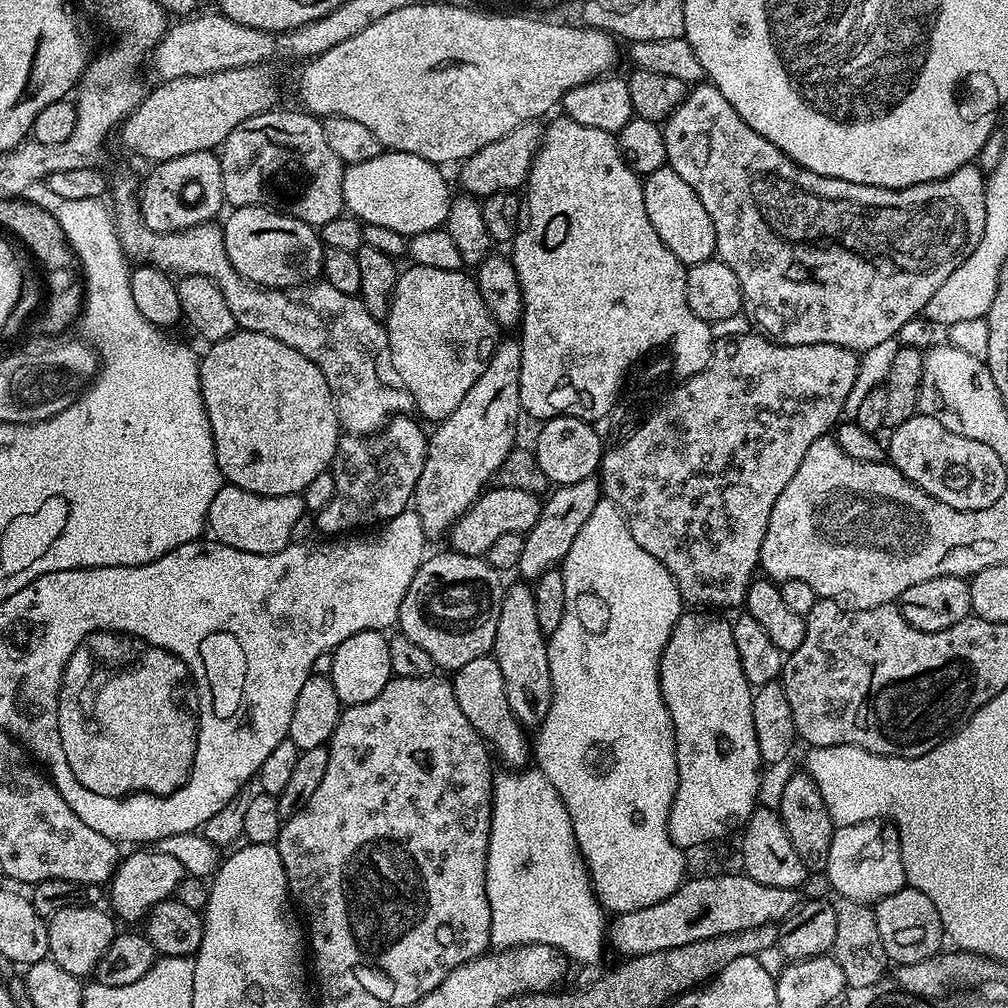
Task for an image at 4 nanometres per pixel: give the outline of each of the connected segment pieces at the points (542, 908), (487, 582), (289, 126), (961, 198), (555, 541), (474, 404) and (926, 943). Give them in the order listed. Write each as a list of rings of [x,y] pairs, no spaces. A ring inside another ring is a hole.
[[[535,766],[523,770],[504,770],[495,777],[492,786],[492,821],[490,822],[490,842],[488,843],[488,861],[486,862],[486,898],[490,902],[490,930],[492,944],[497,949],[517,948],[523,944],[545,944],[554,946],[564,953],[569,961],[580,964],[596,964],[600,960],[600,951],[606,948],[606,912],[595,892],[592,891],[592,878],[588,874],[588,866],[580,855],[580,847],[574,838],[574,826],[570,822],[570,814],[566,814],[566,806],[562,798],[558,798],[558,790],[550,786],[550,778],[542,774]]]
[[[451,550],[429,555],[414,574],[406,598],[402,598],[399,631],[410,638],[410,642],[418,642],[418,646],[430,654],[437,669],[457,670],[474,658],[489,655],[506,587],[505,581],[500,580],[503,580],[501,573],[479,556]]]
[[[303,110],[280,111],[263,112],[234,126],[234,130],[230,130],[220,145],[218,155],[222,166],[224,199],[232,208],[271,206],[313,226],[330,222],[345,211],[342,182],[346,165],[338,158],[338,154],[334,154],[334,150],[330,150],[323,123],[317,117]]]
[[[701,82],[689,91],[684,97],[684,101],[680,103],[674,110],[674,114],[670,114],[668,119],[662,125],[664,133],[664,141],[666,142],[666,154],[668,155],[667,167],[674,170],[674,174],[682,177],[689,186],[694,189],[694,194],[698,194],[698,198],[702,198],[702,206],[706,206],[706,210],[710,214],[710,219],[714,222],[714,234],[716,235],[716,256],[726,266],[730,266],[730,270],[734,270],[734,274],[738,274],[738,282],[740,289],[744,295],[743,311],[750,317],[751,323],[756,324],[763,335],[781,343],[781,344],[837,344],[843,348],[851,348],[853,352],[861,354],[870,350],[872,346],[878,343],[887,345],[889,339],[895,332],[900,332],[915,316],[919,317],[924,311],[926,302],[930,302],[930,298],[934,298],[934,290],[938,290],[938,286],[942,286],[942,282],[946,282],[946,278],[950,278],[950,274],[954,274],[954,270],[958,266],[962,266],[962,262],[966,262],[966,258],[970,258],[970,254],[974,250],[974,246],[978,246],[978,242],[982,242],[982,229],[986,227],[986,176],[983,171],[975,163],[962,166],[958,170],[954,170],[954,174],[950,174],[941,180],[934,182],[922,182],[918,186],[906,186],[905,188],[879,188],[878,186],[866,186],[858,182],[846,182],[842,178],[826,178],[814,174],[810,170],[806,170],[800,164],[795,164],[791,158],[782,150],[778,150],[778,146],[774,146],[774,142],[770,142],[766,138],[762,138],[754,130],[750,130],[750,126],[746,126],[746,122],[738,114],[738,110],[734,110],[734,106],[730,106],[730,102],[726,102],[726,98],[722,98],[722,94],[710,82]]]
[[[596,476],[582,478],[582,482],[570,482],[553,487],[541,503],[538,522],[524,536],[522,558],[518,569],[519,575],[528,582],[534,582],[551,568],[560,568],[566,554],[570,554],[570,546],[574,546],[574,538],[578,538],[578,530],[586,526],[586,518],[594,514],[594,506],[602,498],[602,485]]]
[[[519,339],[502,340],[491,349],[478,382],[470,386],[466,398],[454,406],[445,420],[435,425],[436,433],[428,436],[426,462],[414,497],[414,510],[422,522],[425,537],[443,537],[452,523],[485,491],[498,466],[502,466],[517,447],[516,423],[522,420],[522,350]]]
[[[905,886],[889,897],[882,898],[874,911],[878,934],[882,934],[882,946],[893,965],[917,964],[932,959],[941,951],[940,939],[943,941],[946,933],[938,918],[938,910],[934,910],[934,902],[930,902],[930,898],[926,898],[926,894],[918,889]]]

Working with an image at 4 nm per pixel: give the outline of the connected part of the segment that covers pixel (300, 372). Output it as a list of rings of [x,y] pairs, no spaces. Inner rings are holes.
[[[237,330],[226,338],[211,341],[207,348],[208,353],[203,353],[200,356],[200,389],[202,390],[202,402],[206,406],[206,414],[210,418],[210,430],[214,438],[214,454],[225,481],[247,492],[263,496],[294,496],[303,493],[304,488],[310,486],[310,482],[314,482],[314,478],[318,478],[318,474],[331,469],[332,460],[336,456],[336,450],[340,447],[342,439],[336,403],[322,370],[318,370],[318,366],[314,366],[314,362],[310,362],[310,358],[298,354],[298,350],[286,346],[286,342],[278,342],[278,338],[270,338],[270,334],[261,332]]]

